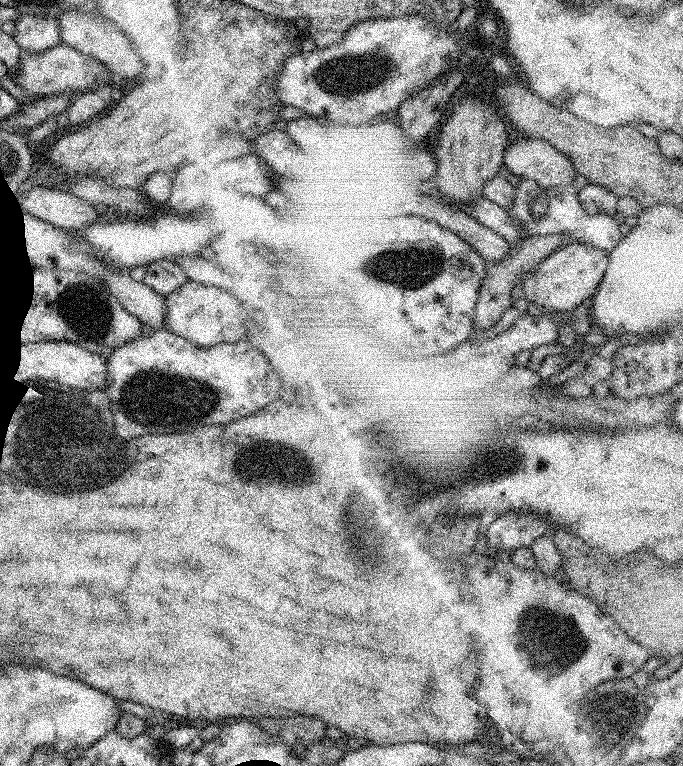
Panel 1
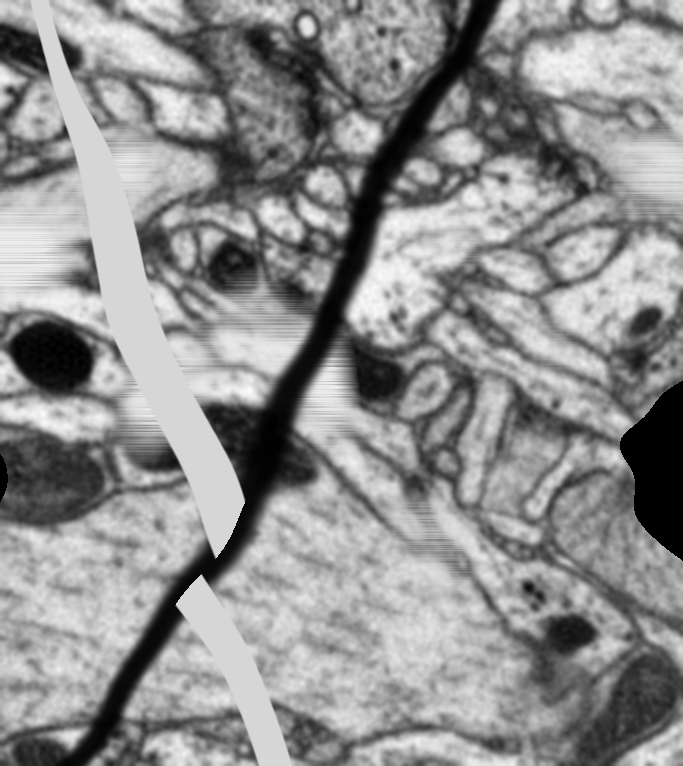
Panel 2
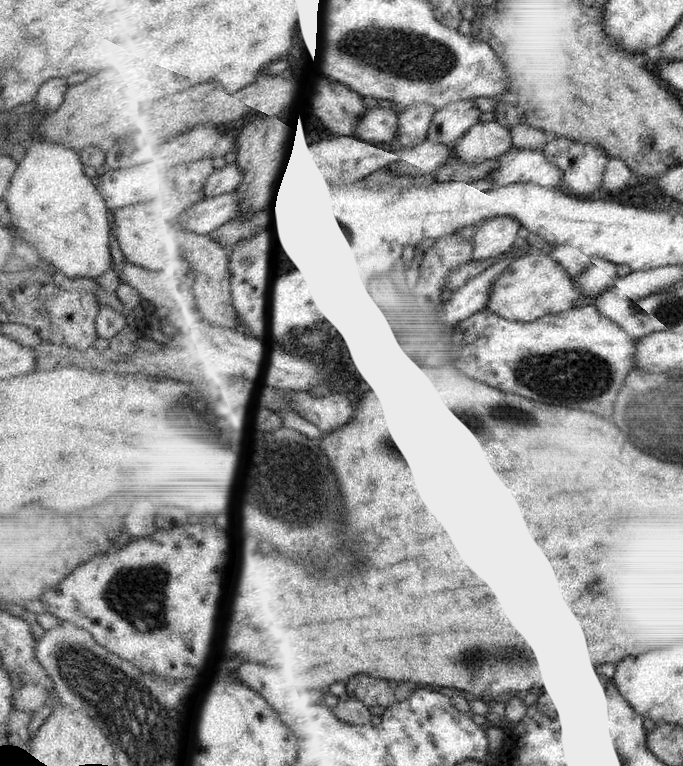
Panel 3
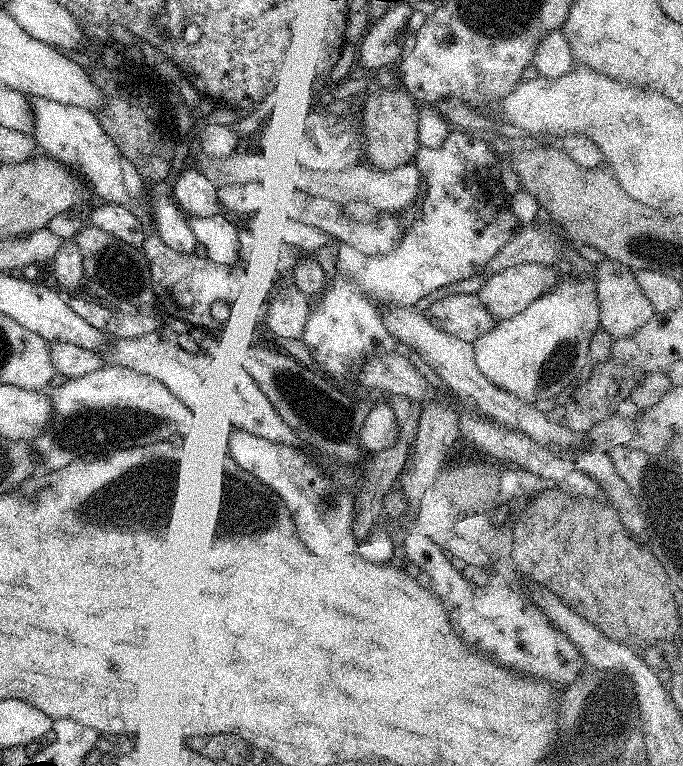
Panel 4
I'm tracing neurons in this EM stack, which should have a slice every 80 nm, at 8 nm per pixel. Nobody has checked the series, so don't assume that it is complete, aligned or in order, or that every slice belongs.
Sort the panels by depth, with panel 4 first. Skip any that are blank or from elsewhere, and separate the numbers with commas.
4, 2, 1, 3

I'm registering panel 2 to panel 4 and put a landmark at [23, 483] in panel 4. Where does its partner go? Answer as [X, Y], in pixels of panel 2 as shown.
[120, 494]

